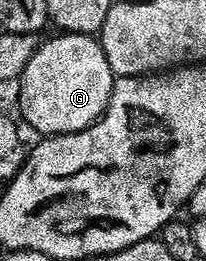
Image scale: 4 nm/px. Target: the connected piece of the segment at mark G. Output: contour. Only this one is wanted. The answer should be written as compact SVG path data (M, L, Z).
M60 33L52 42L44 41L39 51L29 60L22 78L17 83L19 89L19 110L23 113L22 121L32 126L39 136L58 136L76 134L94 126L107 110L111 102L111 93L116 84L115 73L105 60L102 41L85 34Z

